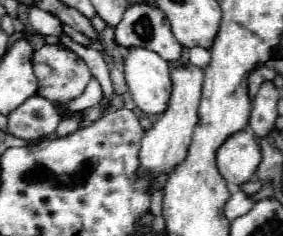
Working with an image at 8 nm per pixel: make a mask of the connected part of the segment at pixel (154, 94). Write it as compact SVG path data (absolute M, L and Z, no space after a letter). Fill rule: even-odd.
M132 47L124 59L124 77L136 107L150 115L162 113L172 91L168 61L150 49Z

